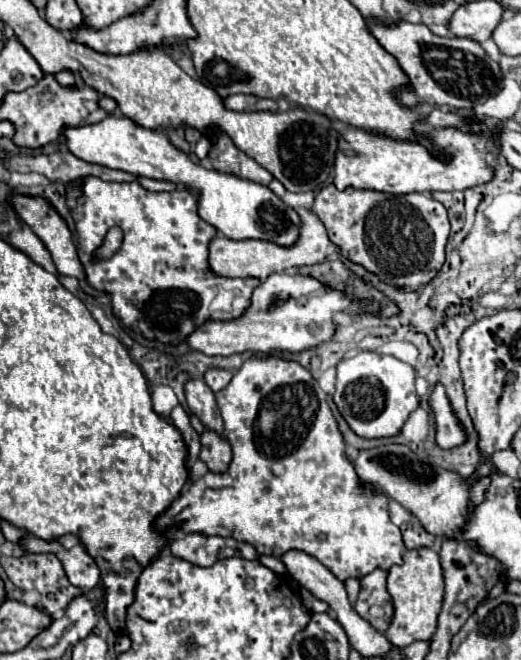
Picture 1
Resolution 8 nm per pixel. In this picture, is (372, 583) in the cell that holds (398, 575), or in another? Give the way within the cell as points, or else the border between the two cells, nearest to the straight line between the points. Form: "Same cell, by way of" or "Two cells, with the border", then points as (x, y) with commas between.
Two cells, with the border (384, 633), (387, 631), (387, 628), (391, 625), (391, 620), (393, 619), (394, 614), (392, 596), (389, 594), (388, 591), (388, 571)

